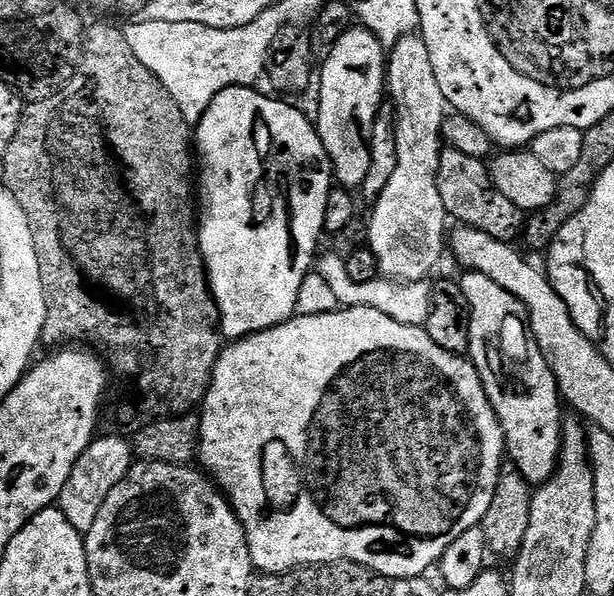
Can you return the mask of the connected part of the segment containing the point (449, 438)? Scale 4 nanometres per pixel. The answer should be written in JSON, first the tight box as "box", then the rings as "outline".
{"box":[197,305,505,579],"outline":[[[348,305],[325,315],[305,315],[304,317],[296,315],[291,320],[281,323],[277,327],[254,333],[248,337],[240,337],[232,340],[228,345],[231,346],[228,349],[226,346],[215,361],[215,366],[211,371],[211,381],[207,387],[207,393],[203,396],[201,412],[198,414],[199,451],[197,461],[209,474],[211,480],[219,486],[223,496],[231,504],[231,510],[237,515],[237,519],[243,528],[252,566],[260,574],[288,573],[290,569],[302,569],[308,565],[328,565],[334,561],[352,561],[358,565],[364,565],[367,569],[371,569],[374,573],[379,573],[382,577],[388,579],[422,577],[428,572],[426,569],[430,565],[431,568],[438,566],[439,560],[442,559],[449,547],[449,543],[453,543],[453,539],[457,539],[457,535],[465,535],[465,531],[476,528],[482,522],[485,511],[489,511],[489,503],[493,501],[493,491],[499,485],[501,470],[504,468],[504,466],[502,467],[503,461],[505,465],[503,428],[489,403],[489,399],[485,395],[483,380],[479,377],[474,365],[471,364],[466,356],[456,355],[445,351],[441,347],[437,347],[437,343],[433,343],[433,339],[429,339],[426,328],[397,323],[397,319],[389,319],[389,315],[385,315],[373,307],[353,307]]]}

